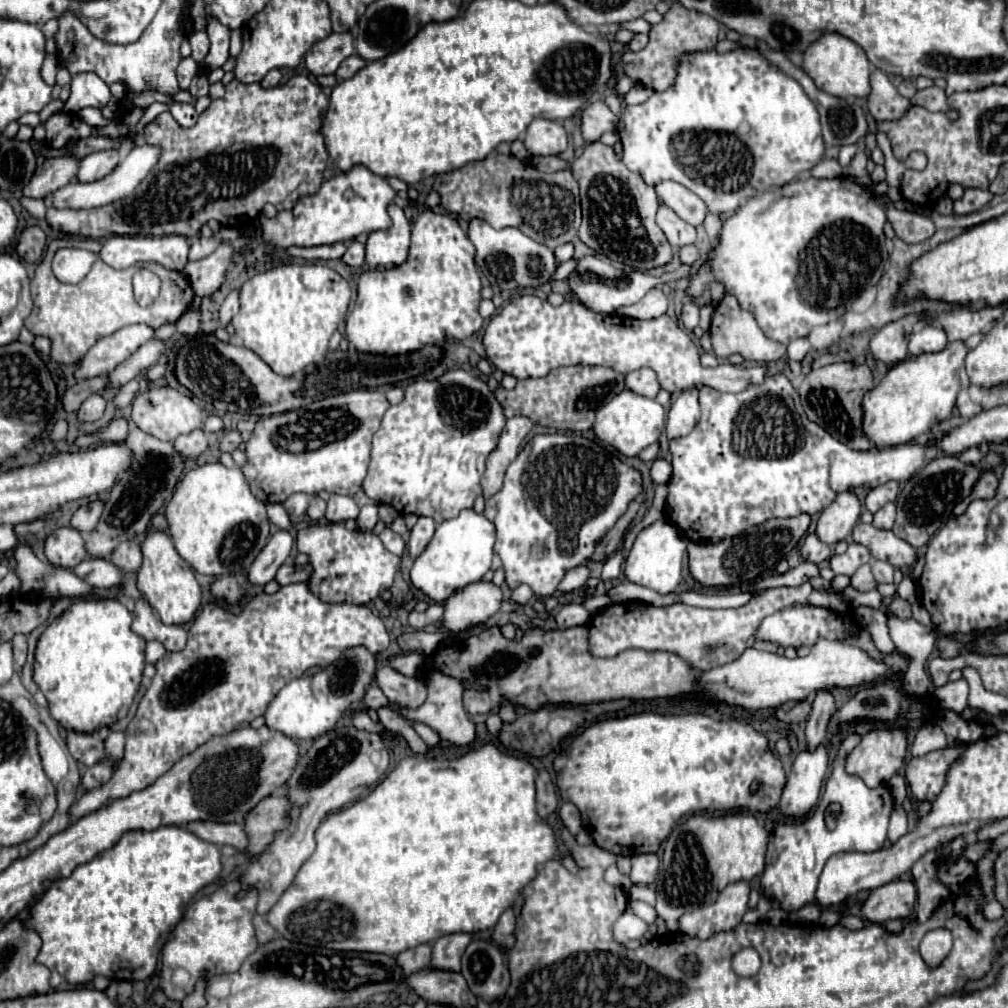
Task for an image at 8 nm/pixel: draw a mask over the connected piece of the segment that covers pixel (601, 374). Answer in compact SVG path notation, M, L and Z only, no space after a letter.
M567 366L551 370L543 378L519 380L513 390L495 390L497 400L505 406L505 416L527 416L535 424L555 428L559 432L585 432L595 422L595 412L625 388L625 376L603 366Z

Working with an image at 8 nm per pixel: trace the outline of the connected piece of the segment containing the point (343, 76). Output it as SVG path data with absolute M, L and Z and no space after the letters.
M353 54L353 56L349 56L345 62L341 62L341 66L339 66L337 72L335 72L335 78L337 78L337 80L347 80L347 78L351 78L357 70L361 70L363 66L365 66L365 60L363 60L361 56Z

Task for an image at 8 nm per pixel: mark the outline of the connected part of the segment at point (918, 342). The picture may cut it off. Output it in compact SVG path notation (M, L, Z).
M919 326L911 336L909 336L909 354L919 356L925 352L939 352L947 346L947 336L943 328L937 326Z

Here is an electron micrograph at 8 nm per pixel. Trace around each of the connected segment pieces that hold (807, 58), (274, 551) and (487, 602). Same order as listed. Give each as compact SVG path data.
M823 34L819 40L815 40L803 54L803 66L801 66L811 80L815 82L815 86L831 96L837 98L863 98L869 94L869 60L865 56L865 52L849 38L841 36L841 34Z
M279 530L271 536L265 550L255 558L247 570L247 580L251 586L265 586L275 578L275 572L289 558L293 548L293 536L287 530Z
M473 582L447 598L443 626L449 632L459 632L475 624L487 622L501 606L503 590L493 582Z

